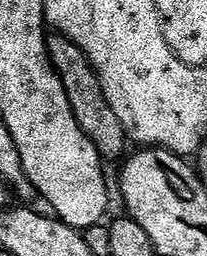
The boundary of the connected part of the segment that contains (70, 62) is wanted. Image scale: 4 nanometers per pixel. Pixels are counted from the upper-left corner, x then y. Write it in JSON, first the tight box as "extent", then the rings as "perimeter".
{"extent":[47,34,129,160],"perimeter":[[[58,34],[48,35],[47,50],[51,54],[51,63],[62,75],[63,85],[69,94],[69,100],[80,126],[97,146],[100,156],[109,160],[117,159],[127,148],[129,132],[119,114],[111,107],[98,73],[91,67],[86,52],[81,51],[69,36]]]}

